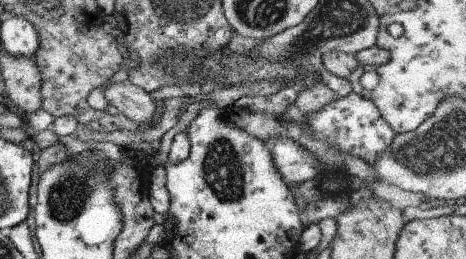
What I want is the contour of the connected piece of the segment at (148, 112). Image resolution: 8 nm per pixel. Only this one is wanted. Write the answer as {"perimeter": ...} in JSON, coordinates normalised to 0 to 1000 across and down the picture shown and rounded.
{"perimeter":[[[227,309],[215,332],[219,340],[223,382],[249,413],[275,463],[300,479],[320,479],[328,490],[326,463],[333,456],[335,409],[322,371],[309,347],[277,320],[264,317],[238,320]]]}

